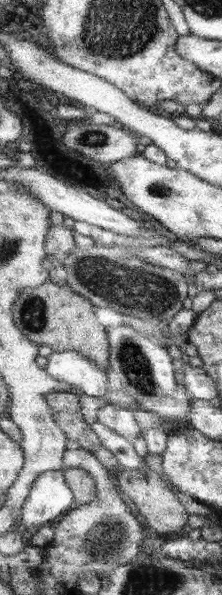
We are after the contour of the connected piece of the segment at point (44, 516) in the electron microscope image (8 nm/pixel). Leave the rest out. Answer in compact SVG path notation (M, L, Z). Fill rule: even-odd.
M64 471L44 472L31 489L21 516L21 524L25 528L35 526L38 531L47 522L66 514L73 504L74 492L67 482Z

